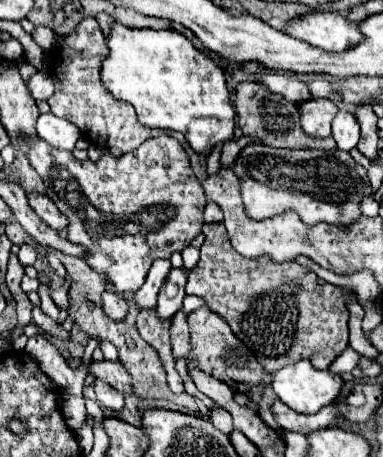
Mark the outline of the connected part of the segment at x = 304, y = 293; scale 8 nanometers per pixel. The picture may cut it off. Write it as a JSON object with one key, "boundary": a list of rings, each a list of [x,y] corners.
{"boundary":[[[223,223],[203,225],[203,235],[205,243],[201,245],[201,259],[197,267],[189,271],[185,293],[201,297],[211,311],[221,315],[229,323],[231,331],[235,331],[235,337],[239,337],[255,353],[265,371],[273,373],[285,367],[287,363],[297,363],[301,359],[309,359],[315,369],[329,369],[333,359],[347,347],[349,337],[347,299],[355,291],[321,281],[313,271],[299,265],[297,261],[275,263],[267,257],[247,259],[239,255],[231,247]]]}

